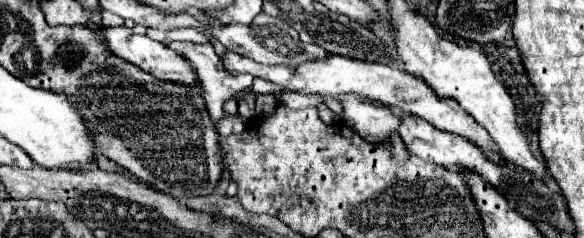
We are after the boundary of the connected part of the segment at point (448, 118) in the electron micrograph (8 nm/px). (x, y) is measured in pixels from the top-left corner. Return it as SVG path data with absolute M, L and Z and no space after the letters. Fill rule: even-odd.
M227 51L223 55L223 65L231 75L239 75L239 73L251 73L253 77L261 77L265 81L277 83L283 89L291 89L291 91L299 91L299 93L321 93L321 95L331 95L331 97L339 97L341 93L357 93L357 95L365 95L371 99L377 99L381 103L387 105L395 105L403 111L415 113L421 119L429 121L431 125L435 125L437 129L449 131L449 133L457 133L463 135L467 139L471 139L473 143L477 143L481 147L481 151L487 155L487 159L491 161L501 161L501 155L497 153L495 143L489 139L489 135L485 135L485 129L481 125L477 125L469 115L465 115L465 111L461 111L461 107L457 103L453 103L451 99L439 99L431 87L425 85L423 79L409 75L405 71L397 71L389 65L383 63L369 63L369 61L357 61L357 59L347 59L347 57L339 57L339 55L331 55L329 61L321 61L321 63L305 63L299 67L299 71L293 71L285 65L261 65L249 57L237 55L233 51Z

